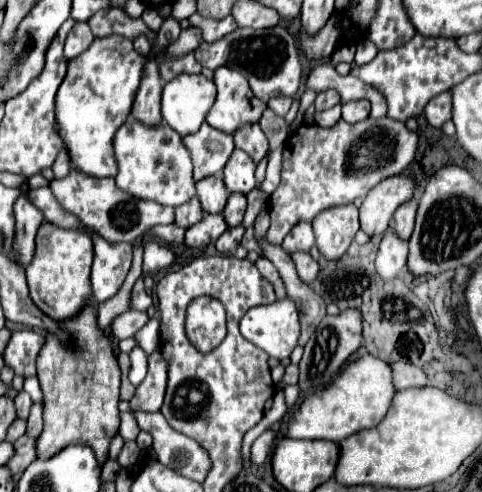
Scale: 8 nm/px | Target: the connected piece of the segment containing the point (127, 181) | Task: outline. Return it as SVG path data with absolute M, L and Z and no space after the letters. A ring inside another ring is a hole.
M127 118L125 124L117 130L115 140L115 160L119 164L117 188L137 196L141 200L153 200L165 206L181 206L195 196L193 182L193 162L189 160L189 150L183 144L183 136L173 132L169 124L161 122L157 128L145 128L133 118Z

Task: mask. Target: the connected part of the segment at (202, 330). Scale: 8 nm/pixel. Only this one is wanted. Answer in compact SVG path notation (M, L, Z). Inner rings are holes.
M199 296L193 300L187 308L185 332L189 336L189 342L201 354L217 348L227 334L223 304L211 296Z

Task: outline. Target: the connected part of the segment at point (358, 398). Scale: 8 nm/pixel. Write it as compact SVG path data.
M367 354L355 362L349 362L327 388L307 396L301 402L299 410L293 412L289 420L289 438L341 442L353 432L377 426L385 418L385 412L389 410L393 396L393 370L387 362Z

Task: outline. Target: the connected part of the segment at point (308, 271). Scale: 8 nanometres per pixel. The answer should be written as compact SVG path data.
M297 252L291 256L295 266L297 266L297 274L305 284L311 284L313 280L317 280L319 276L319 262L315 262L307 252Z

